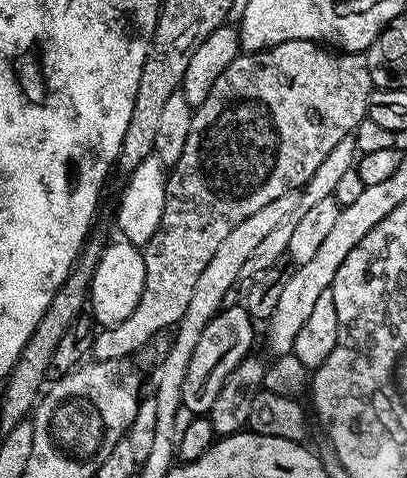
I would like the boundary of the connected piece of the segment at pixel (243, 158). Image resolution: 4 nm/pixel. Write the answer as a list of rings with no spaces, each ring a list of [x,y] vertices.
[[[291,39],[273,47],[265,47],[263,51],[241,53],[234,61],[230,61],[230,65],[226,65],[226,70],[222,72],[222,77],[218,77],[218,81],[214,81],[214,89],[210,89],[206,101],[202,101],[202,105],[193,110],[190,133],[186,136],[186,145],[182,145],[182,157],[178,157],[178,161],[167,172],[162,221],[158,221],[158,229],[154,233],[154,237],[150,237],[150,241],[142,248],[146,265],[146,281],[142,285],[142,297],[138,297],[138,305],[134,309],[134,313],[130,313],[130,317],[126,317],[126,321],[118,321],[118,325],[95,332],[90,352],[91,358],[97,363],[123,364],[124,359],[138,354],[155,335],[162,334],[167,327],[168,330],[175,328],[182,313],[186,313],[186,305],[190,305],[190,296],[194,293],[194,285],[198,282],[198,276],[202,273],[202,269],[206,269],[210,257],[214,257],[218,245],[222,245],[223,239],[235,227],[242,225],[242,221],[246,221],[246,217],[251,217],[256,210],[263,209],[269,201],[278,201],[278,197],[291,195],[297,189],[303,188],[304,184],[310,181],[310,177],[314,177],[318,165],[322,165],[322,161],[326,161],[330,149],[334,149],[334,145],[338,145],[338,141],[349,138],[355,132],[356,126],[366,118],[368,99],[373,90],[368,60],[363,54],[337,53],[327,46],[312,42],[311,39]]]

